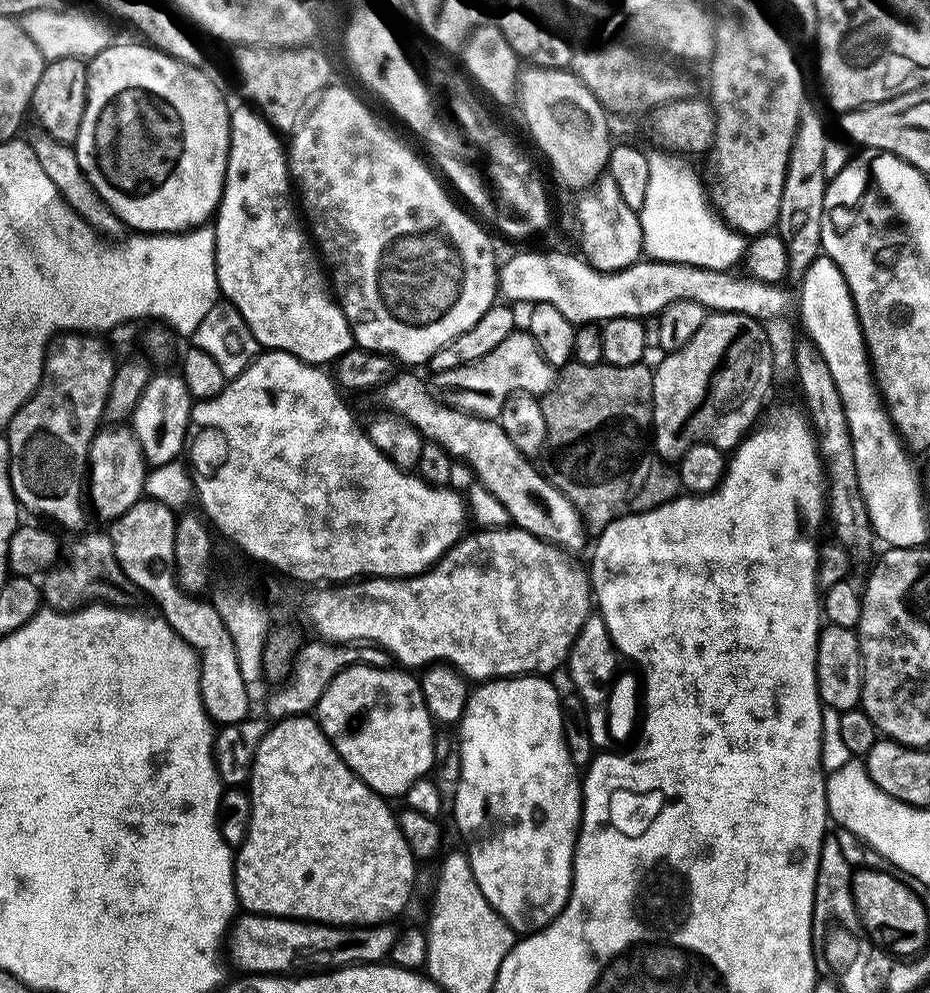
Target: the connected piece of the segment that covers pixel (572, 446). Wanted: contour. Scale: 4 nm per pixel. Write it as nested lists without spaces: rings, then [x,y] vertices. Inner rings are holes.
[[[573,354],[563,361],[558,382],[543,397],[542,405],[547,424],[547,443],[542,451],[542,459],[544,458],[544,472],[542,471],[542,476],[556,491],[568,499],[581,533],[584,531],[592,532],[591,534],[599,534],[606,526],[606,522],[610,522],[616,516],[625,516],[635,512],[649,512],[655,508],[661,508],[664,504],[679,500],[685,495],[684,479],[680,477],[679,467],[667,464],[659,452],[656,451],[654,443],[656,419],[654,418],[654,406],[652,405],[654,402],[654,372],[651,367],[647,368],[646,365],[647,363],[644,362],[638,364],[619,364],[607,358],[603,360],[583,360],[581,356]]]

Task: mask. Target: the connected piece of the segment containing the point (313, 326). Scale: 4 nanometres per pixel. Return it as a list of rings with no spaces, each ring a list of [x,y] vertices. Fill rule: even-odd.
[[[244,94],[241,97],[232,105],[232,141],[224,197],[211,229],[216,291],[230,302],[230,306],[234,306],[238,318],[242,318],[246,330],[254,334],[261,349],[277,348],[313,362],[324,362],[327,356],[336,358],[349,347],[348,328],[326,287],[321,269],[314,263],[305,233],[286,199],[278,126],[270,118],[266,106],[262,106],[255,96]]]

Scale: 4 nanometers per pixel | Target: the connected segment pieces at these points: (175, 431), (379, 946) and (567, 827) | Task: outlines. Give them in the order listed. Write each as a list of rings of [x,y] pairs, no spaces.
[[[156,378],[146,386],[134,418],[130,423],[130,435],[140,450],[145,473],[151,474],[181,459],[184,451],[184,435],[190,423],[190,397],[179,379]]]
[[[244,912],[237,915],[232,921],[230,929],[230,944],[232,940],[232,960],[236,963],[237,973],[240,974],[259,974],[262,976],[278,976],[281,974],[308,974],[316,970],[335,970],[337,968],[346,968],[353,964],[379,964],[387,961],[392,954],[392,947],[396,941],[397,929],[391,923],[386,924],[366,924],[363,926],[341,926],[339,924],[317,924],[306,920],[298,920],[287,916],[262,916],[258,912]]]
[[[501,674],[498,676],[484,676],[476,678],[468,685],[468,692],[464,696],[464,701],[460,707],[460,711],[456,713],[454,717],[454,723],[456,723],[456,748],[460,751],[460,761],[456,764],[456,777],[452,780],[452,792],[450,788],[450,816],[456,819],[456,828],[464,835],[464,840],[468,843],[466,847],[466,855],[470,866],[472,867],[472,873],[474,878],[478,882],[478,886],[482,890],[482,894],[486,898],[486,902],[490,902],[490,906],[493,910],[504,919],[505,922],[510,925],[512,931],[517,934],[527,934],[530,932],[539,932],[540,929],[545,928],[549,922],[565,906],[568,905],[568,895],[572,892],[572,859],[576,853],[576,836],[580,833],[580,778],[582,775],[581,769],[578,767],[578,762],[570,754],[570,746],[568,745],[568,735],[566,734],[566,726],[564,725],[564,719],[562,718],[562,710],[560,709],[560,702],[562,699],[561,693],[556,693],[556,688],[551,684],[549,677],[544,674]]]

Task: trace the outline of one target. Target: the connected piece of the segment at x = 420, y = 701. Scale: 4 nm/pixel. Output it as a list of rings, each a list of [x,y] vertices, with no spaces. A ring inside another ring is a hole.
[[[354,660],[342,666],[326,686],[318,701],[318,715],[326,734],[338,746],[342,758],[376,792],[389,798],[402,798],[418,782],[433,775],[432,767],[437,767],[436,723],[426,690],[420,681],[420,673],[406,668],[399,662],[374,664],[370,660]]]

